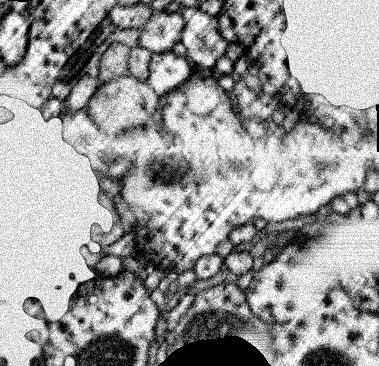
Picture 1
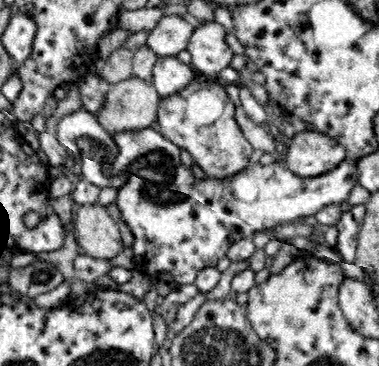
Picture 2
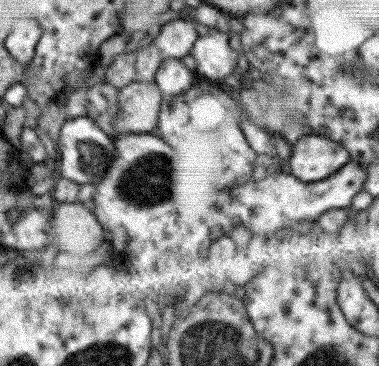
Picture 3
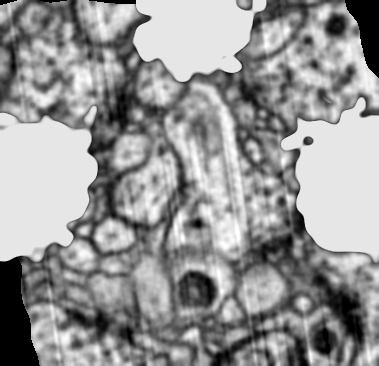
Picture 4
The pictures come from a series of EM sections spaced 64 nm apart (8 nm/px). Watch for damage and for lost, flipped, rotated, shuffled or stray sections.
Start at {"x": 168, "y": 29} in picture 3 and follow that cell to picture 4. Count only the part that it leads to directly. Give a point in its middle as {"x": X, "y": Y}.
{"x": 83, "y": 253}

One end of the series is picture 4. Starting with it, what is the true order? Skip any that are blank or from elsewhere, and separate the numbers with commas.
4, 1, 2, 3

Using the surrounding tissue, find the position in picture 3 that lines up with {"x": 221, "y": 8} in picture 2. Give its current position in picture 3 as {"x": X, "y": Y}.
{"x": 223, "y": 13}

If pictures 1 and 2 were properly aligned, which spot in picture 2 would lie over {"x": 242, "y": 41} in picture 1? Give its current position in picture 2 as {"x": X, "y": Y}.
{"x": 247, "y": 51}

